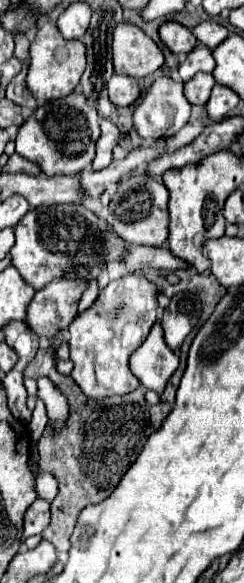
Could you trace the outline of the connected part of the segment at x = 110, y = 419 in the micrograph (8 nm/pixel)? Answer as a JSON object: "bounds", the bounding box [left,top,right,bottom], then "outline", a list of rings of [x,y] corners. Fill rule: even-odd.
{"bounds":[24,344,172,562],"outline":[[[40,344],[36,358],[28,364],[24,374],[30,378],[48,376],[68,396],[68,402],[70,402],[68,426],[52,442],[40,448],[40,470],[54,474],[60,486],[58,496],[50,506],[52,520],[48,528],[42,532],[42,536],[54,544],[58,558],[66,562],[66,552],[70,548],[68,538],[72,534],[72,528],[76,524],[80,510],[88,504],[102,502],[112,494],[112,490],[118,486],[118,480],[126,474],[126,470],[132,466],[136,456],[142,452],[148,436],[152,434],[152,426],[160,428],[160,424],[164,422],[172,406],[166,402],[160,402],[156,406],[150,406],[150,414],[148,414],[142,388],[124,396],[92,400],[84,396],[80,386],[76,386],[76,382],[70,376],[58,374],[54,362],[48,358],[52,358],[52,352],[48,350],[46,344]]]}

